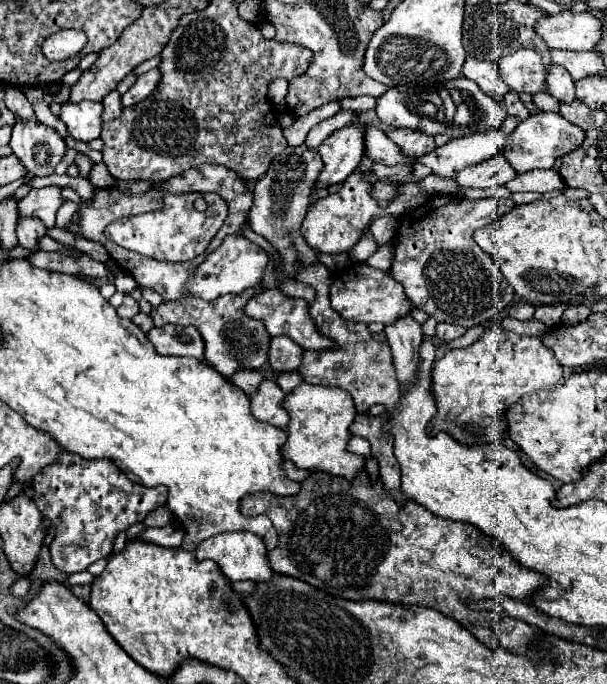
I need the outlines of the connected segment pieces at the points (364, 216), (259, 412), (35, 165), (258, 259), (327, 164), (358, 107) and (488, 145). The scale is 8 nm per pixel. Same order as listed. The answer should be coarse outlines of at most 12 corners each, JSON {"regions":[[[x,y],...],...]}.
{"regions":[[[363,174],[315,200],[301,228],[327,254],[349,252],[377,210]],[[271,380],[251,396],[255,418],[287,428],[285,392]],[[35,118],[13,126],[9,146],[25,170],[53,174],[67,148]],[[227,236],[195,270],[189,294],[207,300],[261,282],[269,254]],[[345,126],[317,148],[315,190],[343,182],[363,158],[365,126]],[[373,96],[343,98],[341,108],[365,112],[375,106]],[[501,128],[451,140],[419,158],[439,176],[501,154]]]}

